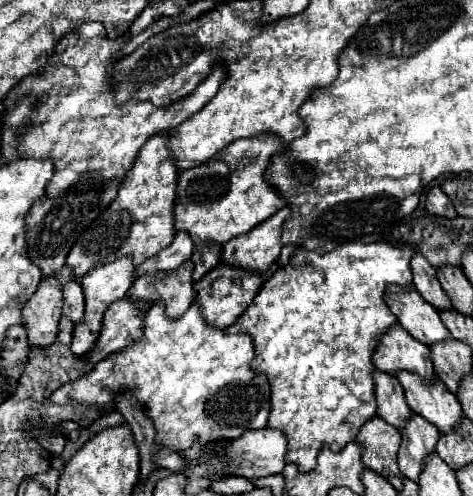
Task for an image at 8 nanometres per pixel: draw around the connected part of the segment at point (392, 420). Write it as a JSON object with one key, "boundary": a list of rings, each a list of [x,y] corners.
{"boundary":[[[374,368],[374,382],[376,382],[376,402],[378,402],[376,414],[396,428],[404,426],[412,410],[406,404],[398,378],[386,376],[386,372]]]}

